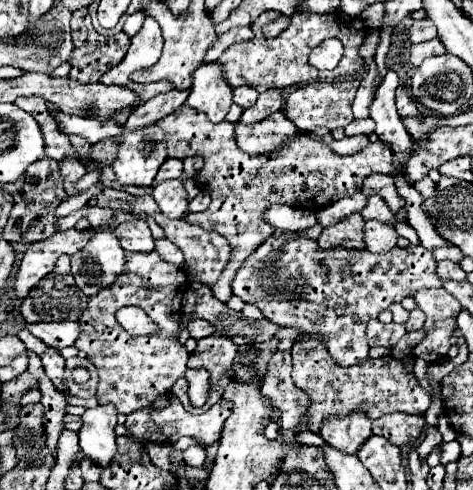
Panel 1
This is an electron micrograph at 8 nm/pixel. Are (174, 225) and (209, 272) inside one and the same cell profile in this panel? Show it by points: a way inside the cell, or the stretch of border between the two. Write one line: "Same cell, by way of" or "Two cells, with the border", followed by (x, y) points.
Same cell, by way of (192, 244)

